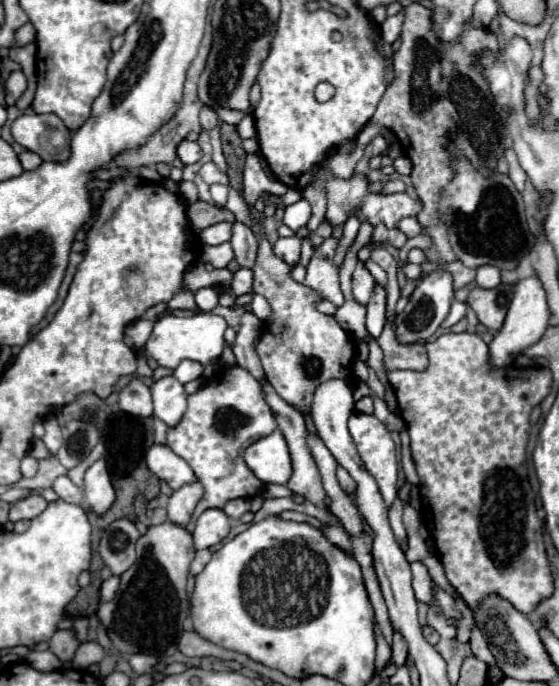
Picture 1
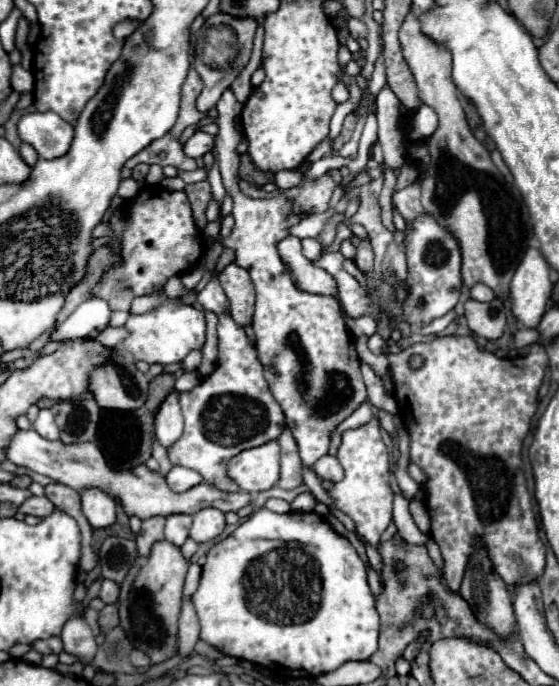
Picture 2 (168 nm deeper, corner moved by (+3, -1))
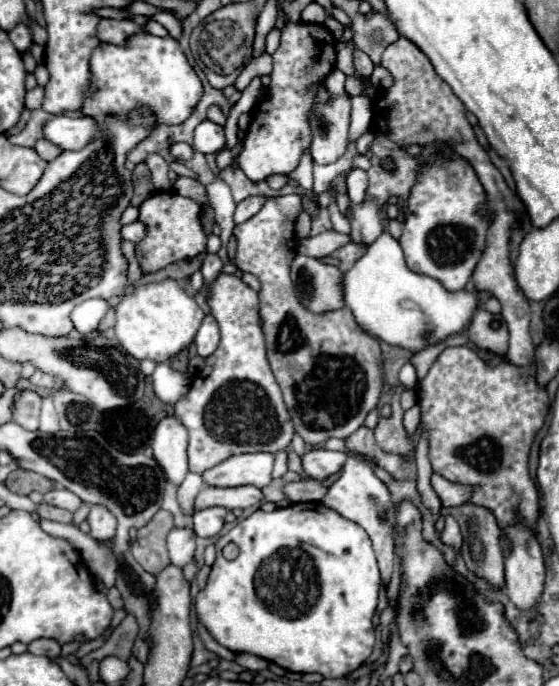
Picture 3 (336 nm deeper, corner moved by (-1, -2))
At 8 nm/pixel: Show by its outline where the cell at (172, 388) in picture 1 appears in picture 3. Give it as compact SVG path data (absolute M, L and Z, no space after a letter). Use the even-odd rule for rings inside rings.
M169 415L157 423L153 435L153 455L167 479L179 485L187 475L187 429L177 421L175 415Z

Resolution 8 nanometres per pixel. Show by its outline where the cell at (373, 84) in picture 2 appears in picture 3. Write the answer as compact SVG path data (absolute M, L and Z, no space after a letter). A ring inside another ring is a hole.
M353 169L347 175L347 195L353 205L359 205L367 197L367 187L369 187L369 177L367 171L363 169Z

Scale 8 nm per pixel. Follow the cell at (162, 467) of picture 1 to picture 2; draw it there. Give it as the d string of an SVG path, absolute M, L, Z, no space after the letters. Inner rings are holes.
M173 466L171 472L167 474L167 484L173 492L185 492L201 482L203 482L203 476L199 472L193 472L183 466Z

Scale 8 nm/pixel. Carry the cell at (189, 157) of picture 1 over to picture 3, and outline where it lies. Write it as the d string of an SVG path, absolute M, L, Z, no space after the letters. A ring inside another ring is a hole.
M203 121L197 125L195 129L195 141L193 141L193 149L197 149L199 153L217 153L221 151L225 145L225 135L223 135L223 127L215 125L213 121Z

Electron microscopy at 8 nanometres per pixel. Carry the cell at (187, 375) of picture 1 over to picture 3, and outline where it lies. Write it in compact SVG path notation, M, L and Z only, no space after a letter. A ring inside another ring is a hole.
M205 315L199 331L197 331L197 337L195 337L195 349L197 349L197 355L199 357L209 357L219 345L219 327L217 327L217 321L211 317L211 315Z

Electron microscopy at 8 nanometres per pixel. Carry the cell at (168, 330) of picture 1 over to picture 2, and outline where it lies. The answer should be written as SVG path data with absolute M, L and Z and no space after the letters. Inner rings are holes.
M165 298L157 308L145 314L129 314L123 328L129 332L125 340L119 342L123 352L129 352L135 360L143 360L147 364L173 364L181 362L191 350L201 348L205 344L205 314L203 310L183 304L179 298Z

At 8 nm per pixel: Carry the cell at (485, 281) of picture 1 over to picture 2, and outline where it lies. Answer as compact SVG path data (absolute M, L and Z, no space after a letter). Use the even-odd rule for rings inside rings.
M475 284L475 286L471 288L471 298L477 300L477 302L491 302L491 300L495 298L495 294L493 294L493 290L491 290L489 286L485 286L485 284Z

